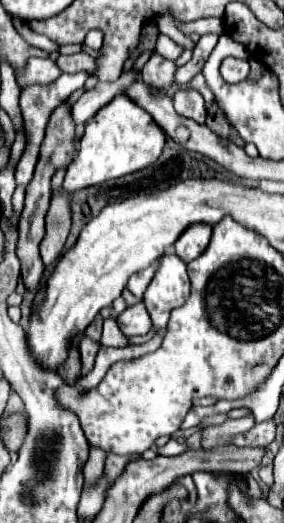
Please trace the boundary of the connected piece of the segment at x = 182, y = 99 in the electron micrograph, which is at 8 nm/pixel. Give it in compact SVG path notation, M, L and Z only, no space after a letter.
M195 89L177 91L175 97L173 97L173 103L175 103L175 111L179 115L189 117L189 119L193 119L197 123L205 123L207 111L205 111L205 101L203 101L199 91L195 91Z

